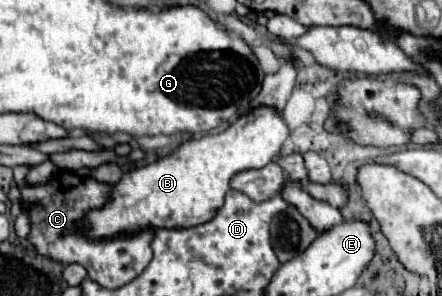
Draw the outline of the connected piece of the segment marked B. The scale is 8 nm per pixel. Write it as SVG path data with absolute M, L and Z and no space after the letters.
M260 107L230 123L228 129L220 135L204 135L200 139L186 141L172 155L162 157L146 167L124 173L124 177L116 183L116 195L112 195L112 203L108 203L104 211L96 211L96 215L92 215L92 231L96 231L96 235L112 235L112 231L124 231L124 227L144 227L144 223L152 223L152 227L156 229L190 227L196 223L204 223L212 219L216 209L222 205L234 173L268 165L278 155L288 135L290 131L284 119L276 115L276 111L272 111L270 107Z

